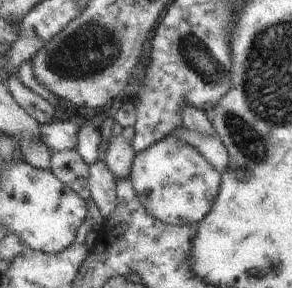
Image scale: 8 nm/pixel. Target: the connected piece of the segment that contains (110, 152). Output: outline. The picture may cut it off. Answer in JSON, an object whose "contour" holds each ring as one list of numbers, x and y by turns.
{"contour":[[122,135,111,137,103,146,105,161,118,180,130,178,131,168,137,155,132,142,127,141]]}

